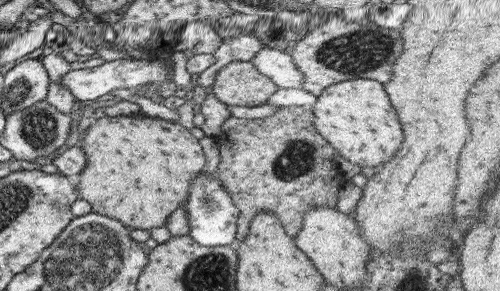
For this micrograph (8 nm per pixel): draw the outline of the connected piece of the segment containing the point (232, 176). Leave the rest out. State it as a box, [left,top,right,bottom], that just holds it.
[212,106,343,245]

